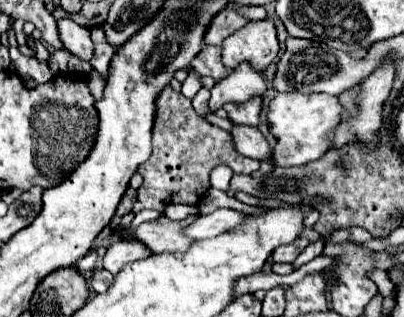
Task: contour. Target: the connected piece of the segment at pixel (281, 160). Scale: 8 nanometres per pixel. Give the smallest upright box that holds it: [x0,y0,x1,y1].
[267,92,343,168]

